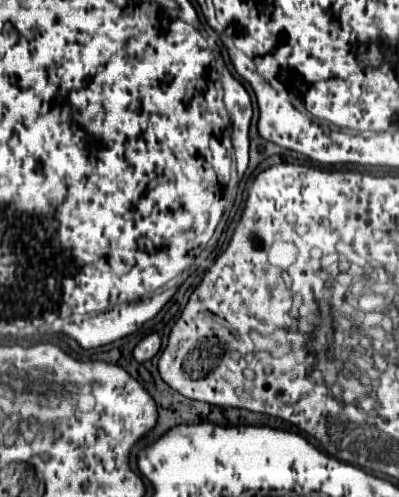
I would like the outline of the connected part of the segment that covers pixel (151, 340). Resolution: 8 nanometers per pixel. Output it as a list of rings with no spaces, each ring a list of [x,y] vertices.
[[[152,332],[152,334],[144,336],[144,338],[138,342],[138,346],[134,348],[134,358],[136,358],[138,362],[146,362],[146,360],[150,360],[152,356],[156,356],[158,350],[160,350],[160,336],[158,336],[156,332]]]

